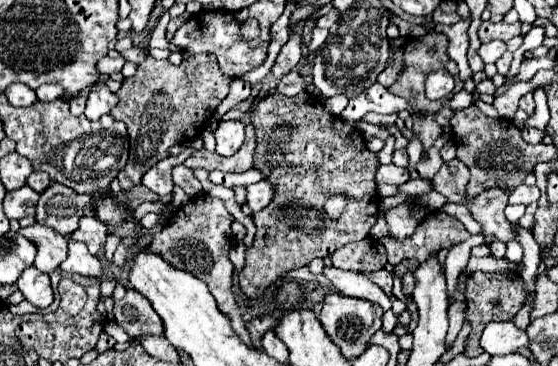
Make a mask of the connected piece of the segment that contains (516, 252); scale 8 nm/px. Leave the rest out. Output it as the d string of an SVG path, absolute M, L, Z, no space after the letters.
M517 241L507 243L505 258L511 262L520 262L522 260L523 250Z

